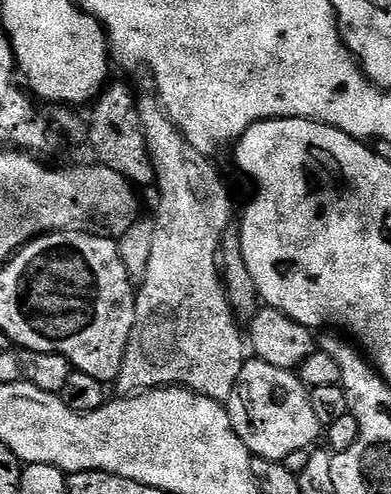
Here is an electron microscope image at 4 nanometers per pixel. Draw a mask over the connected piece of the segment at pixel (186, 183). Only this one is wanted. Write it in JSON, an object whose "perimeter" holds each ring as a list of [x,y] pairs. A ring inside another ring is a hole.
{"perimeter":[[[154,95],[140,99],[138,107],[148,158],[155,171],[153,184],[159,187],[159,209],[153,215],[153,251],[149,270],[145,270],[135,297],[135,321],[121,362],[117,387],[123,394],[138,394],[152,388],[187,388],[205,398],[226,402],[233,394],[245,363],[245,336],[239,333],[240,325],[227,300],[221,275],[223,237],[228,235],[230,228],[227,227],[231,224],[231,196],[227,193],[226,182],[211,165],[212,161],[185,142]]]}

